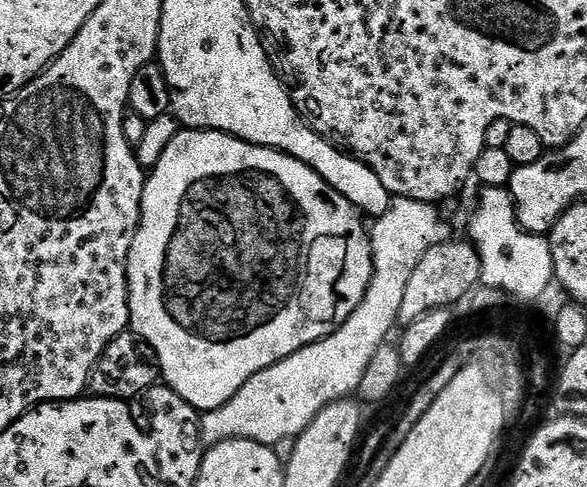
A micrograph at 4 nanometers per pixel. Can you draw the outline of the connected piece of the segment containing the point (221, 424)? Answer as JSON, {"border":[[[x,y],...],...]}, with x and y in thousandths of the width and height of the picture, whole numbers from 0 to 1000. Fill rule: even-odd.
{"border":[[[668,405],[659,433],[637,450],[639,466],[634,462],[629,472],[632,483],[632,524],[635,526],[635,567],[632,569],[629,591],[618,610],[618,622],[605,634],[601,649],[595,649],[595,657],[588,665],[581,665],[581,674],[574,674],[560,690],[554,690],[547,698],[540,698],[533,706],[526,706],[520,715],[499,723],[486,739],[479,739],[472,747],[465,747],[458,756],[438,764],[388,825],[376,830],[376,838],[351,844],[339,860],[339,885],[342,887],[342,903],[346,906],[348,918],[358,920],[378,908],[397,903],[399,899],[422,899],[433,908],[443,908],[446,916],[474,918],[472,912],[480,899],[491,899],[491,903],[508,899],[509,889],[514,887],[555,834],[562,834],[566,825],[596,819],[596,809],[603,811],[606,803],[610,803],[612,791],[615,789],[615,772],[622,772],[622,756],[629,756],[629,739],[635,739],[635,723],[642,723],[642,715],[654,710],[661,696],[664,696],[659,692],[664,690],[666,676],[675,676],[680,643],[683,641],[683,614],[690,608],[690,591],[697,583],[697,567],[704,567],[704,550],[710,550],[710,542],[717,542],[717,526],[724,526],[724,517],[731,517],[731,509],[763,495],[763,491],[770,487],[768,472],[761,466],[761,456],[755,450],[755,439],[748,429],[750,425],[746,421],[731,415],[704,411],[702,407]]]}

